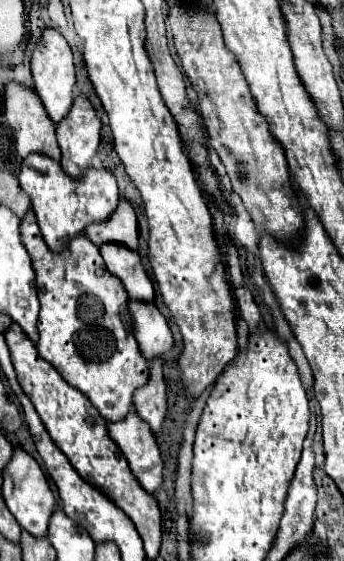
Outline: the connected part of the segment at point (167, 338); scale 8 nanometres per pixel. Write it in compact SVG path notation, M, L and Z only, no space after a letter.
M129 301L129 313L133 319L133 333L147 361L163 355L173 347L171 329L157 307L141 305L141 301Z

